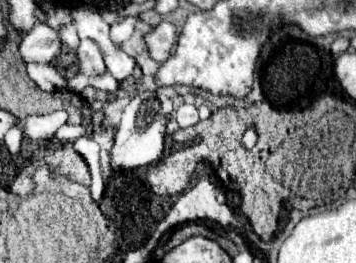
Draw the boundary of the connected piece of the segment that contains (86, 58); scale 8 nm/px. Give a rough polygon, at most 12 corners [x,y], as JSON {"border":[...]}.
{"border":[[81,39],[77,49],[79,73],[97,75],[105,71],[99,47]]}

